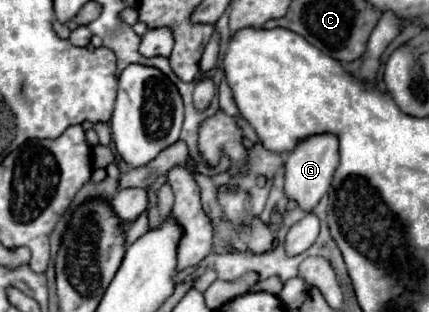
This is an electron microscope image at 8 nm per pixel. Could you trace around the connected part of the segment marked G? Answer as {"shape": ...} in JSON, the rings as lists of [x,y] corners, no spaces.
{"shape":[[[318,134],[302,140],[286,158],[286,182],[284,182],[284,192],[288,200],[294,200],[300,210],[312,212],[320,198],[328,192],[332,174],[338,166],[338,138],[332,134]]]}

